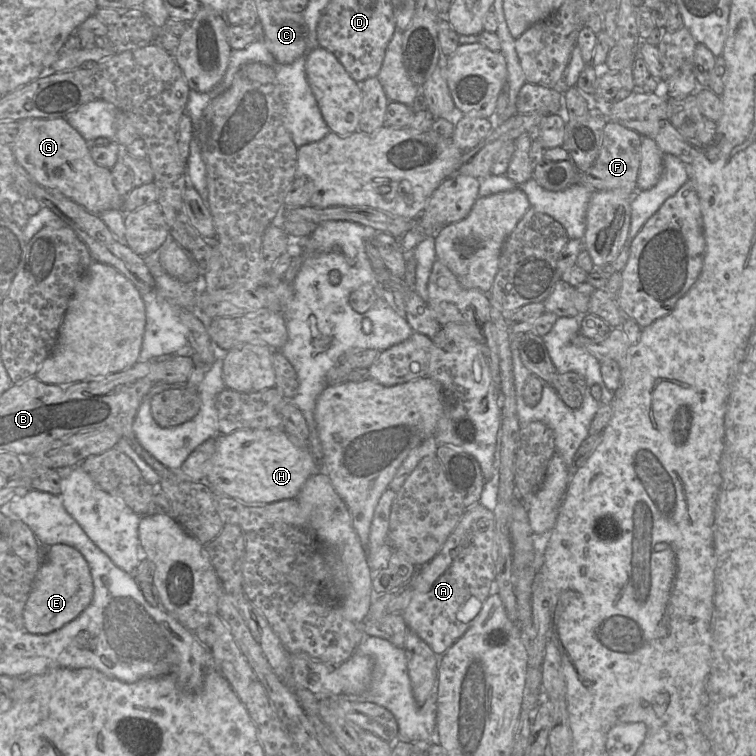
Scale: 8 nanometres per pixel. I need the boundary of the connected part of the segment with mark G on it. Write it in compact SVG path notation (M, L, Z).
M25 118L14 121L18 122L18 133L9 146L16 162L34 178L38 185L58 190L87 211L97 215L110 209L122 210L125 197L117 191L111 169L101 167L94 162L87 141L64 118Z

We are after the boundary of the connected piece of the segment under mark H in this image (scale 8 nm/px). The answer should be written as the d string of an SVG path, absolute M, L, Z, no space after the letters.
M243 429L215 436L216 450L205 482L216 494L244 505L294 499L318 466L310 449L295 446L283 429Z

